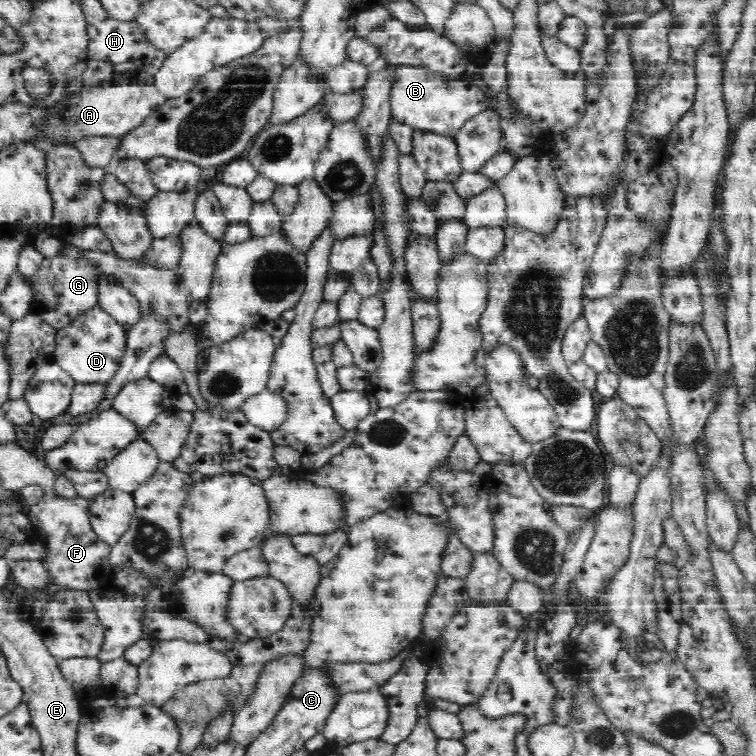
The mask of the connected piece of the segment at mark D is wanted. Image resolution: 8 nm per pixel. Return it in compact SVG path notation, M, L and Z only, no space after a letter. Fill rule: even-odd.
M94 305L89 309L82 310L68 324L58 329L54 356L56 363L62 367L78 383L108 383L118 372L122 358L126 352L128 342L127 330L123 324L116 321L112 315L104 310L100 305Z

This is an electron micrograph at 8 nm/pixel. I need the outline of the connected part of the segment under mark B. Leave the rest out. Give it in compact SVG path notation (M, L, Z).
M396 66L394 75L394 88L390 94L392 119L415 132L455 139L470 120L490 108L489 100L477 87L477 83L448 81L444 76L431 73L428 69L404 66Z

